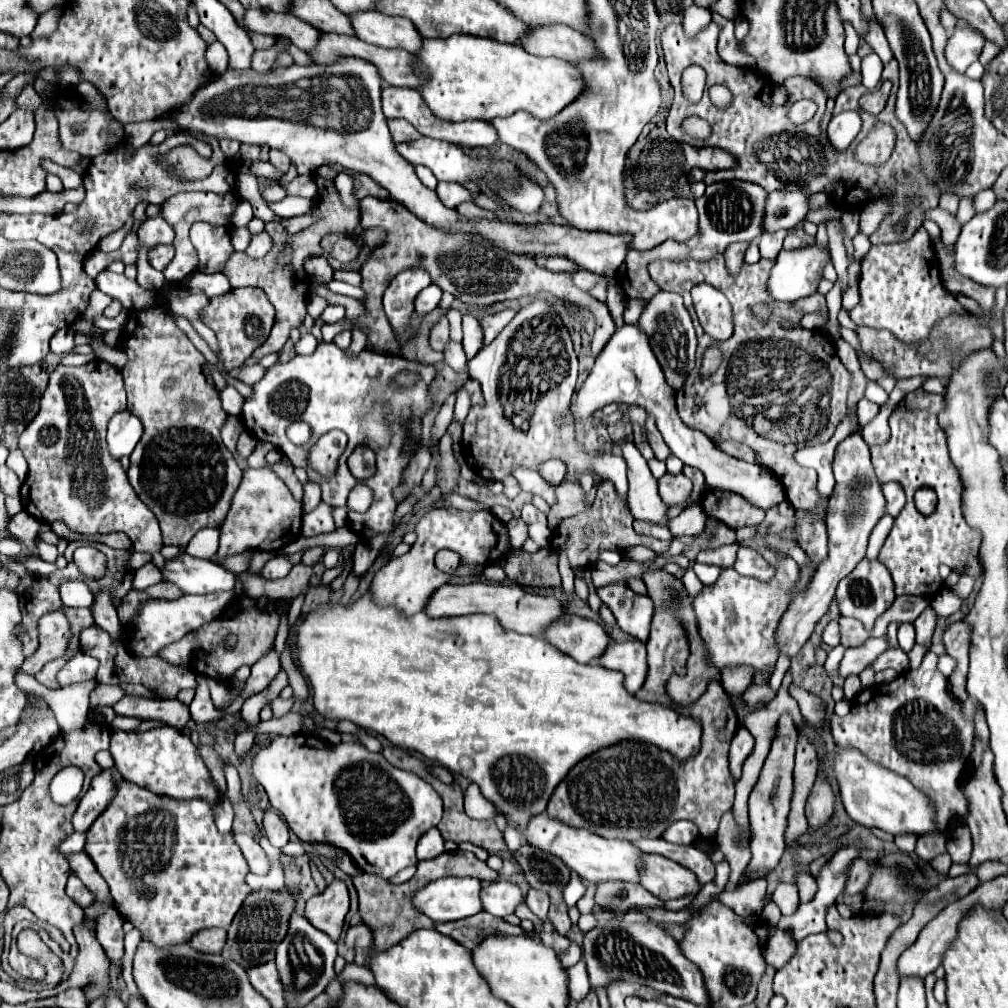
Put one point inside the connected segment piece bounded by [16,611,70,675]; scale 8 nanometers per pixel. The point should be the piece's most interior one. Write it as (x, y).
(53, 629)

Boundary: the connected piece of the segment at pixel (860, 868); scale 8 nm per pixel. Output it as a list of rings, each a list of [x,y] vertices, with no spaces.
[[[856,859],[852,865],[850,865],[850,873],[848,873],[848,883],[846,883],[846,893],[850,895],[856,895],[856,893],[862,893],[868,885],[872,877],[872,871],[870,871],[870,865],[866,859]]]

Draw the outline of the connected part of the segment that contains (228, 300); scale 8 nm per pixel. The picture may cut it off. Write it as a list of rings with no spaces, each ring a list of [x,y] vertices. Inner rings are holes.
[[[258,287],[230,289],[226,295],[212,297],[202,311],[202,321],[216,333],[218,339],[218,359],[226,371],[240,367],[252,353],[258,349],[270,335],[274,325],[274,307],[268,301],[266,293]]]

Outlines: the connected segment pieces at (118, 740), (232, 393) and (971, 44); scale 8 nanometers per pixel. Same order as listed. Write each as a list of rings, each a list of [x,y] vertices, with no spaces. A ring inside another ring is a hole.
[[[156,727],[148,731],[130,731],[130,733],[112,729],[110,753],[116,761],[116,769],[130,783],[136,783],[158,795],[170,795],[176,799],[202,797],[210,801],[212,807],[216,807],[218,803],[218,791],[210,781],[208,769],[198,757],[196,745],[190,741],[188,735],[180,733],[174,727]],[[142,739],[152,739],[152,741],[142,747]]]
[[[228,385],[222,393],[220,393],[220,399],[222,399],[222,407],[228,415],[240,415],[242,411],[242,405],[244,405],[244,397],[232,387]]]
[[[956,27],[954,29],[954,35],[948,39],[948,45],[946,45],[946,57],[948,57],[948,63],[964,73],[966,67],[974,61],[978,61],[980,53],[982,53],[982,47],[984,47],[984,35],[976,29],[962,29],[962,27]]]

